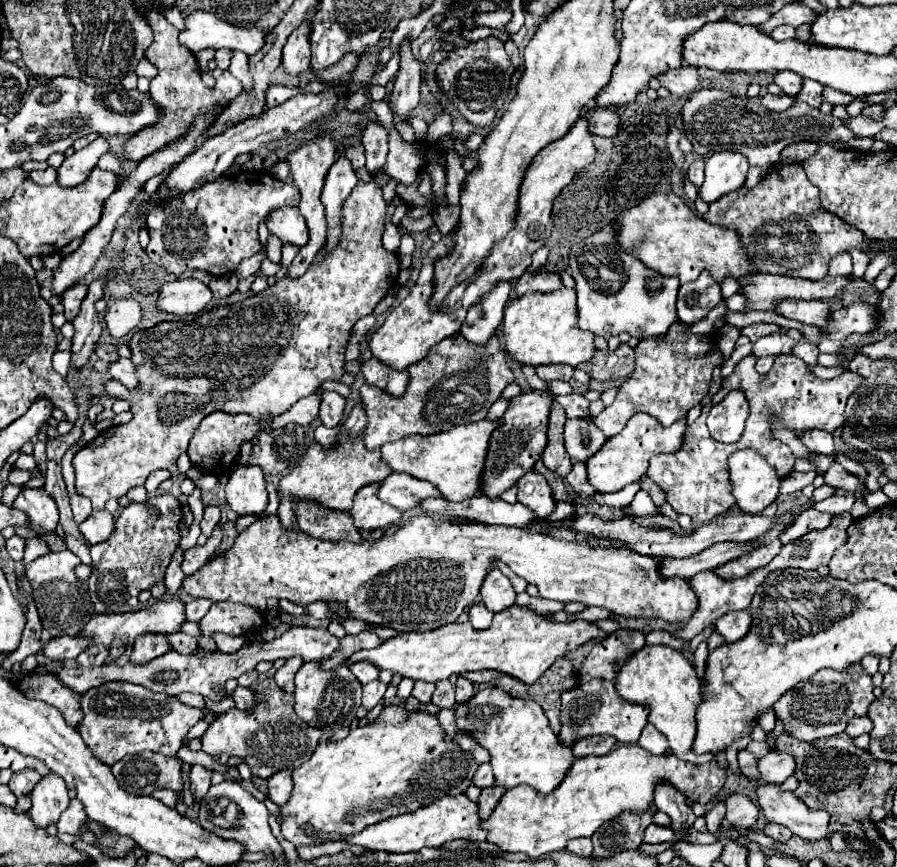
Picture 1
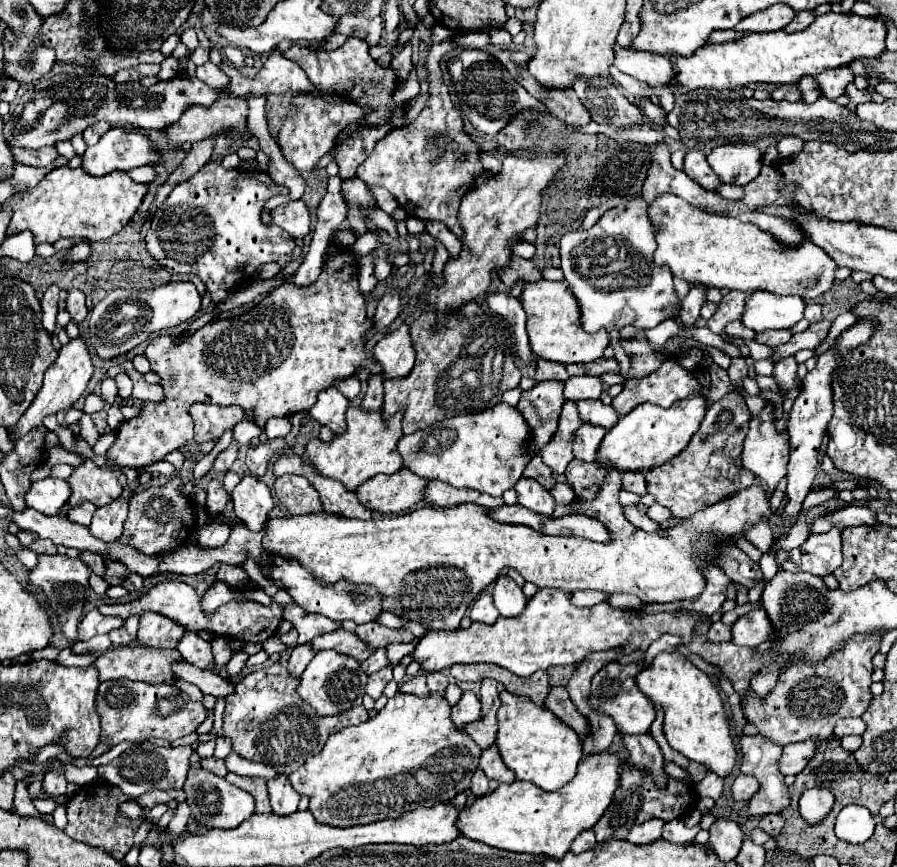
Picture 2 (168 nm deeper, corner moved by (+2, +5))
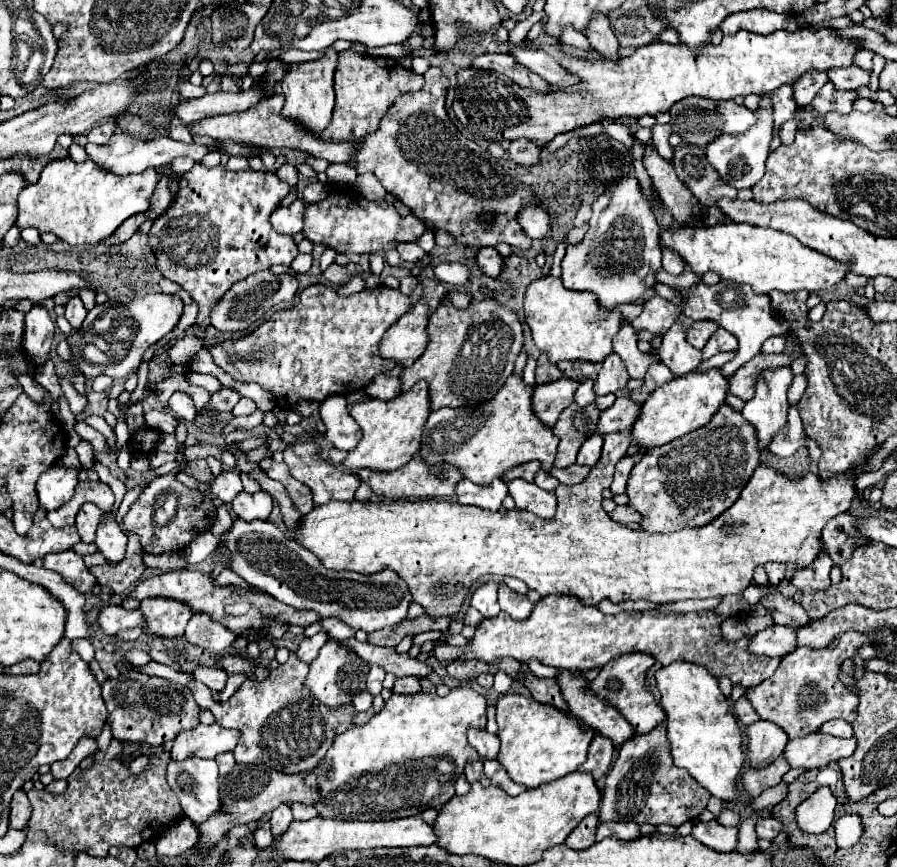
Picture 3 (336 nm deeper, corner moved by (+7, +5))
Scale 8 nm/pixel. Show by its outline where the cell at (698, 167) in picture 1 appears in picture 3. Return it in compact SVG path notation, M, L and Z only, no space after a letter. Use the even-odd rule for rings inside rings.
M679 146L673 154L673 166L681 182L701 200L703 206L713 206L717 198L737 198L737 190L731 188L717 170L707 162L705 150L699 146Z

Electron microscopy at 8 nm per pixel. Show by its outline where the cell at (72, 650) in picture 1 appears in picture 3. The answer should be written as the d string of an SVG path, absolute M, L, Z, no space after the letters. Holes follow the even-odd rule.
M105 606L99 614L99 628L105 632L105 634L117 634L121 630L127 630L127 628L135 628L135 626L145 626L145 620L143 620L143 614L141 610L125 610L123 606Z

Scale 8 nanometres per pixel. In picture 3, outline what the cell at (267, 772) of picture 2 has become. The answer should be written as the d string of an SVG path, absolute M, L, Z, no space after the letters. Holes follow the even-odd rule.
M455 688L447 696L437 694L393 694L383 710L363 726L351 726L339 734L323 762L309 774L309 784L321 788L321 802L315 806L321 818L333 820L397 820L419 816L427 808L441 808L455 794L455 780L463 774L467 760L477 760L479 754L467 742L467 728L487 726L487 700L473 688Z

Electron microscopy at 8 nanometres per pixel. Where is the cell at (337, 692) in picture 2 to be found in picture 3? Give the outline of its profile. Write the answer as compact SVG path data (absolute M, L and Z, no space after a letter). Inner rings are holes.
M329 638L325 646L319 650L319 656L311 662L311 670L307 676L307 686L313 696L327 706L341 706L353 700L353 696L365 690L365 680L369 674L369 664L363 662L353 650L347 650L339 640Z

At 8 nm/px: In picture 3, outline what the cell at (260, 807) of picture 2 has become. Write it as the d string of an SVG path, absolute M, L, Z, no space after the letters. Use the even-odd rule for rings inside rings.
M263 824L261 828L257 828L257 830L253 832L253 836L257 838L257 848L259 848L259 850L267 850L267 848L273 844L273 834L271 834L271 830L269 830L269 824Z

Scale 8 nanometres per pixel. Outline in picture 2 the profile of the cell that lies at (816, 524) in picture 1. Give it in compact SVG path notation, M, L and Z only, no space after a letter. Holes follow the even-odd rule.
M848 504L844 508L836 508L824 514L814 516L810 532L828 532L832 528L846 528L846 526L860 526L860 524L878 524L876 514L864 504Z

